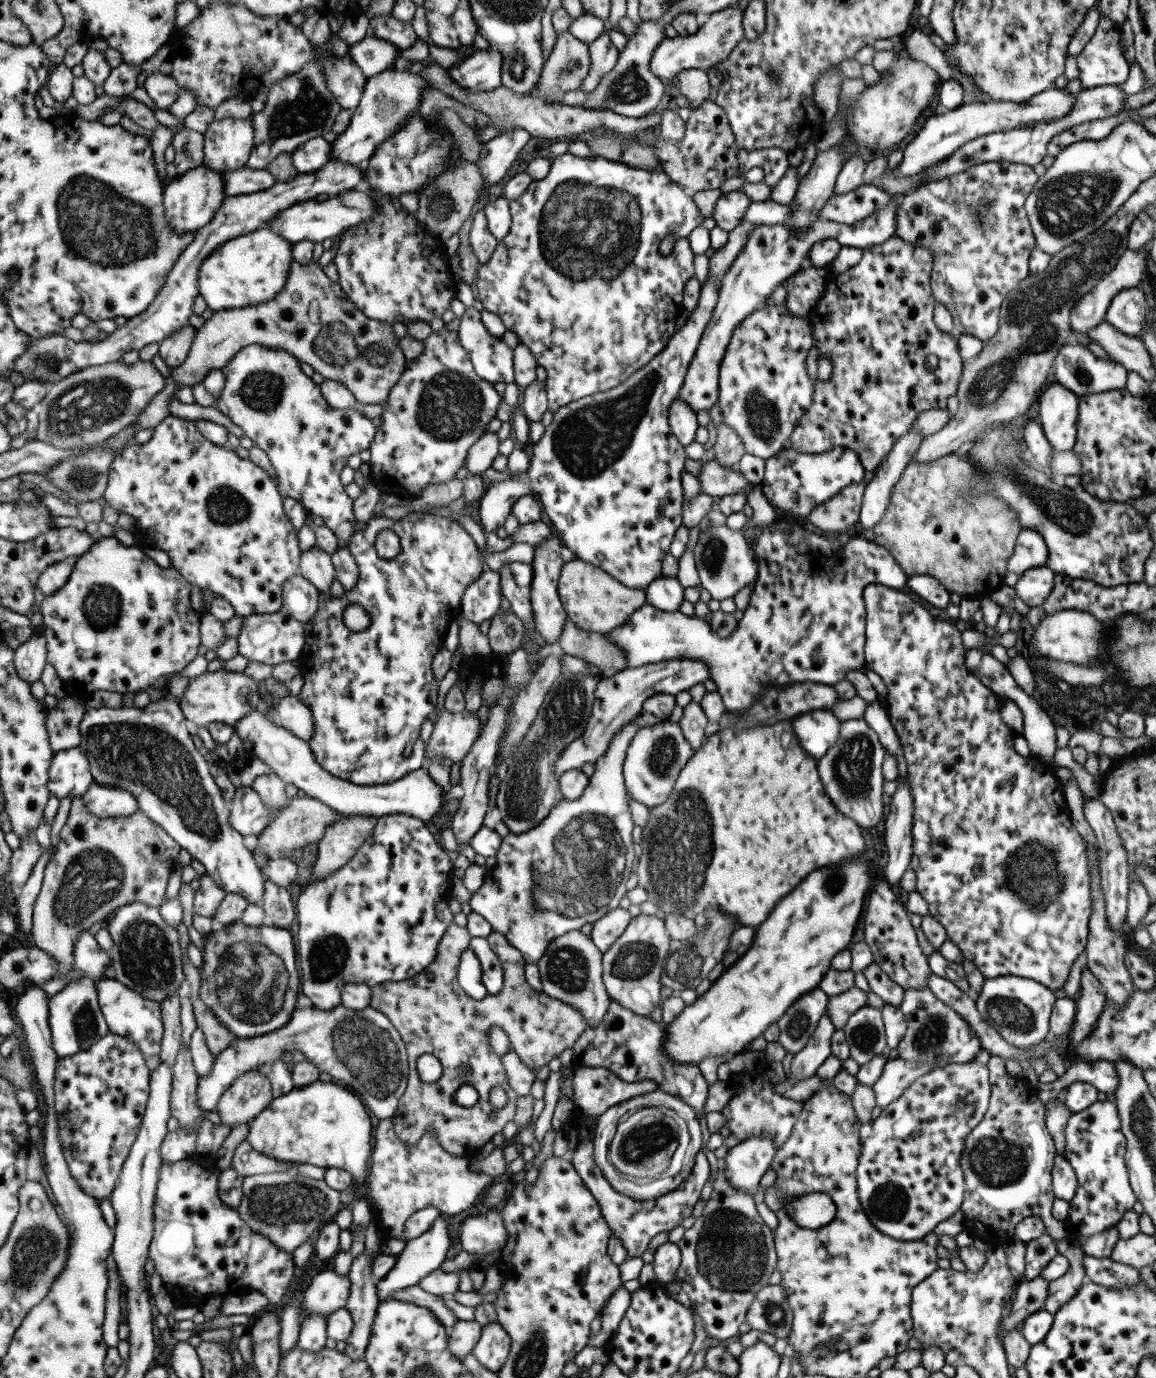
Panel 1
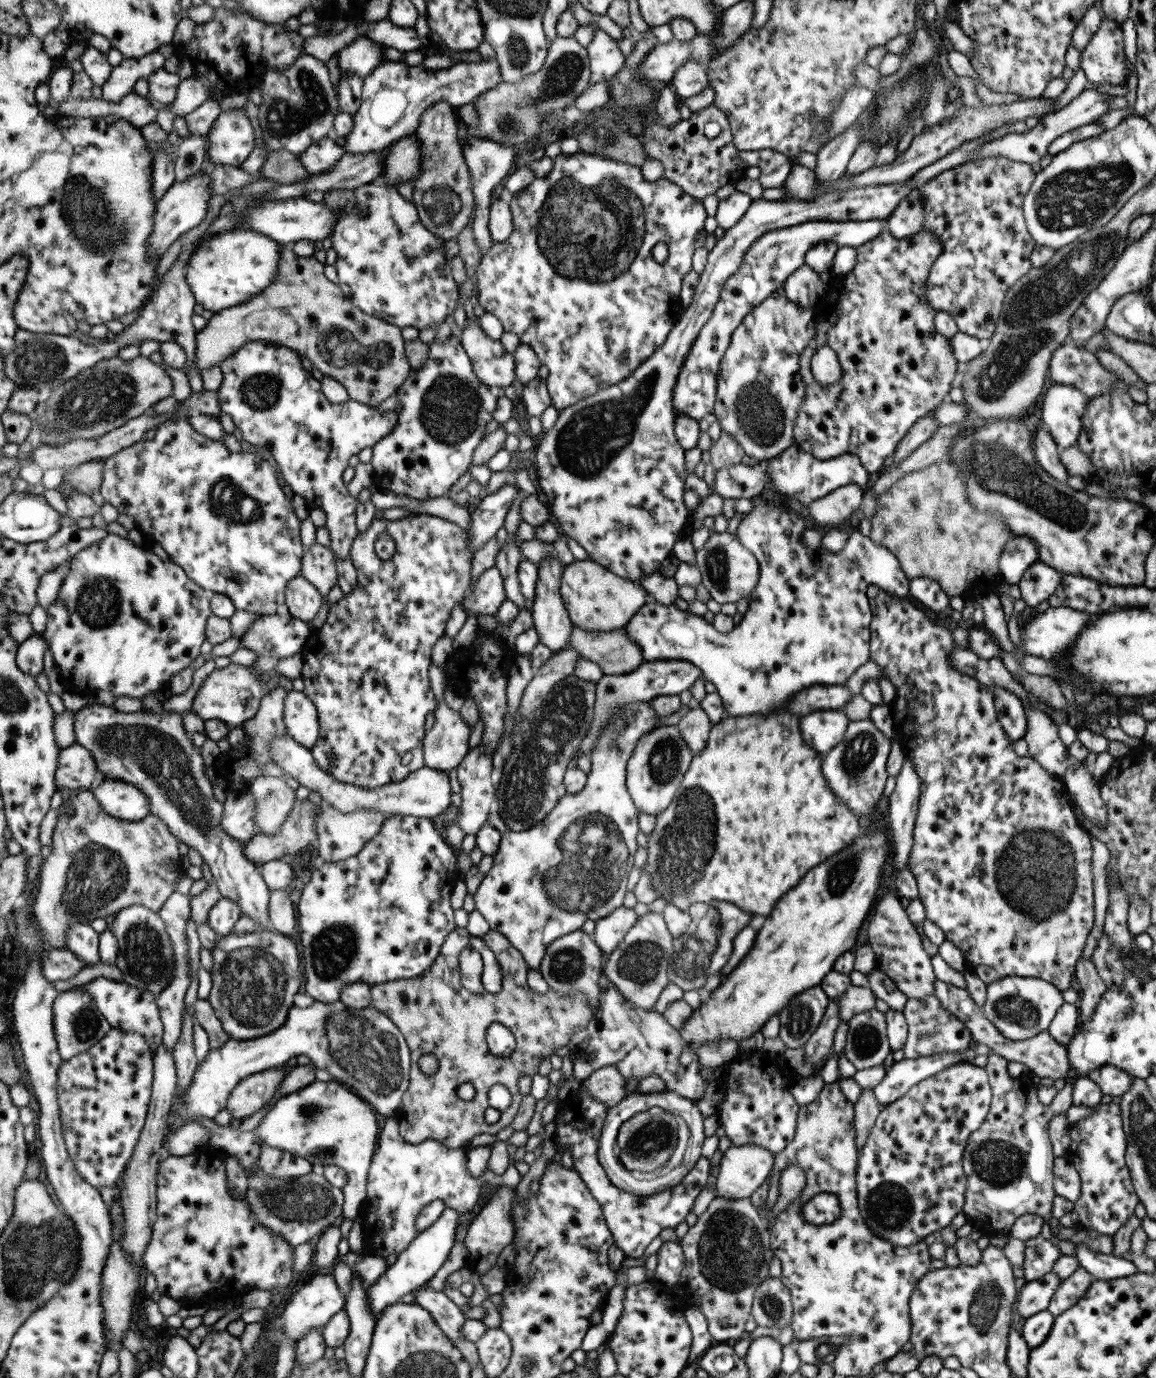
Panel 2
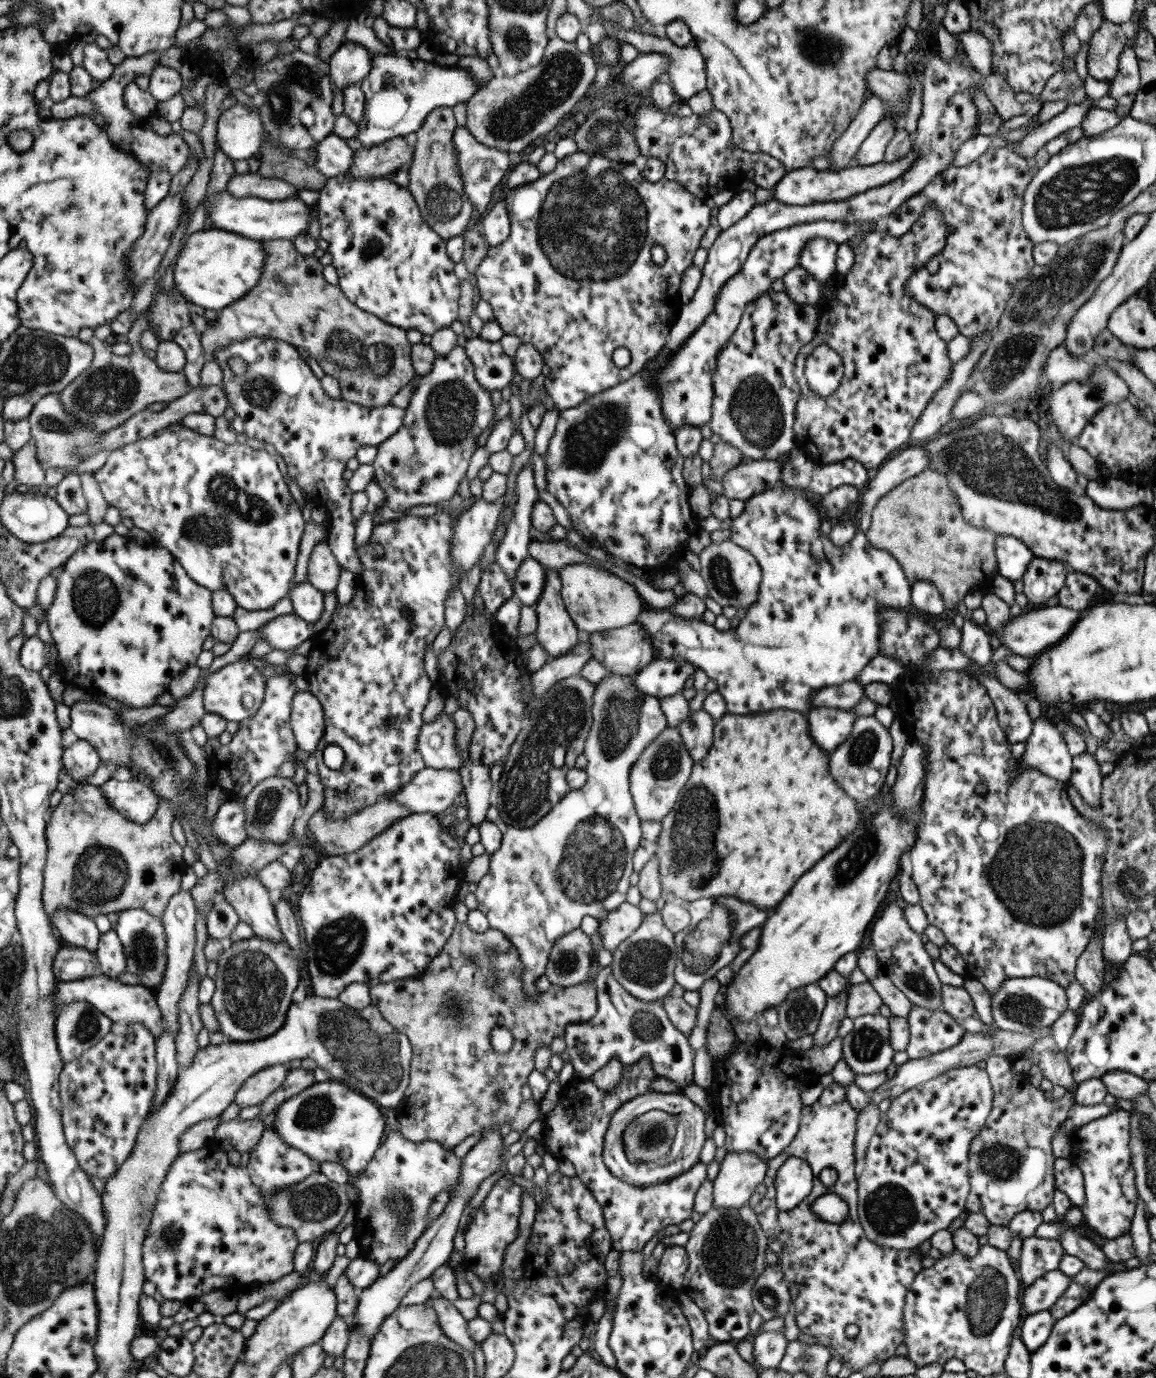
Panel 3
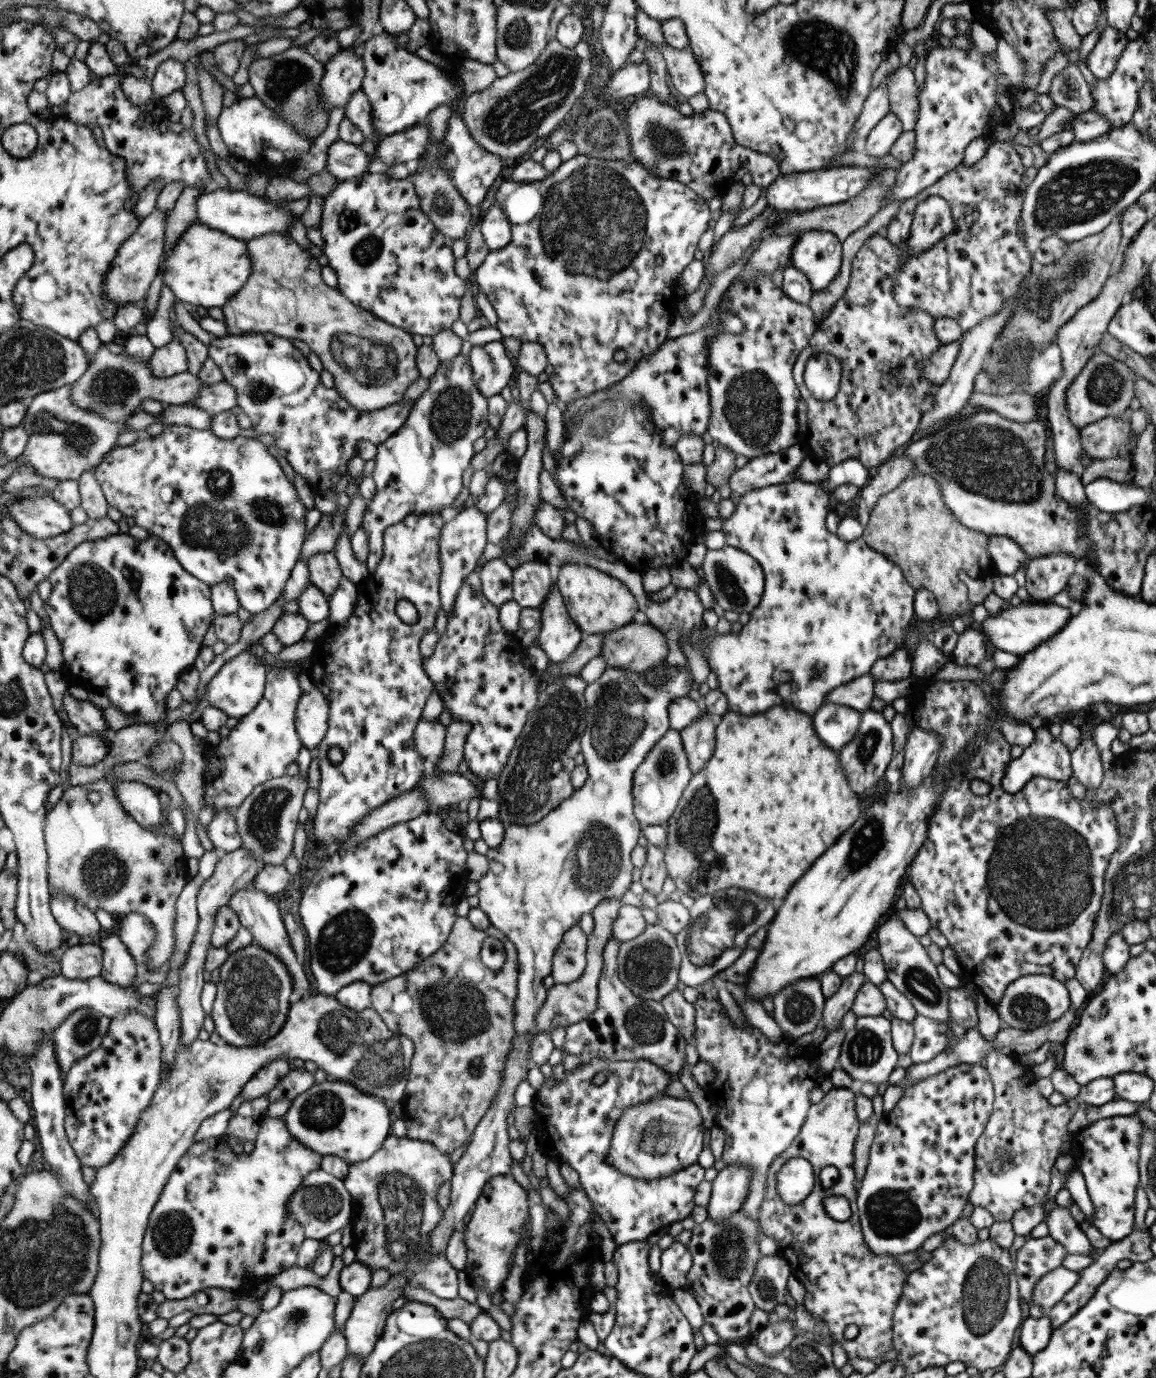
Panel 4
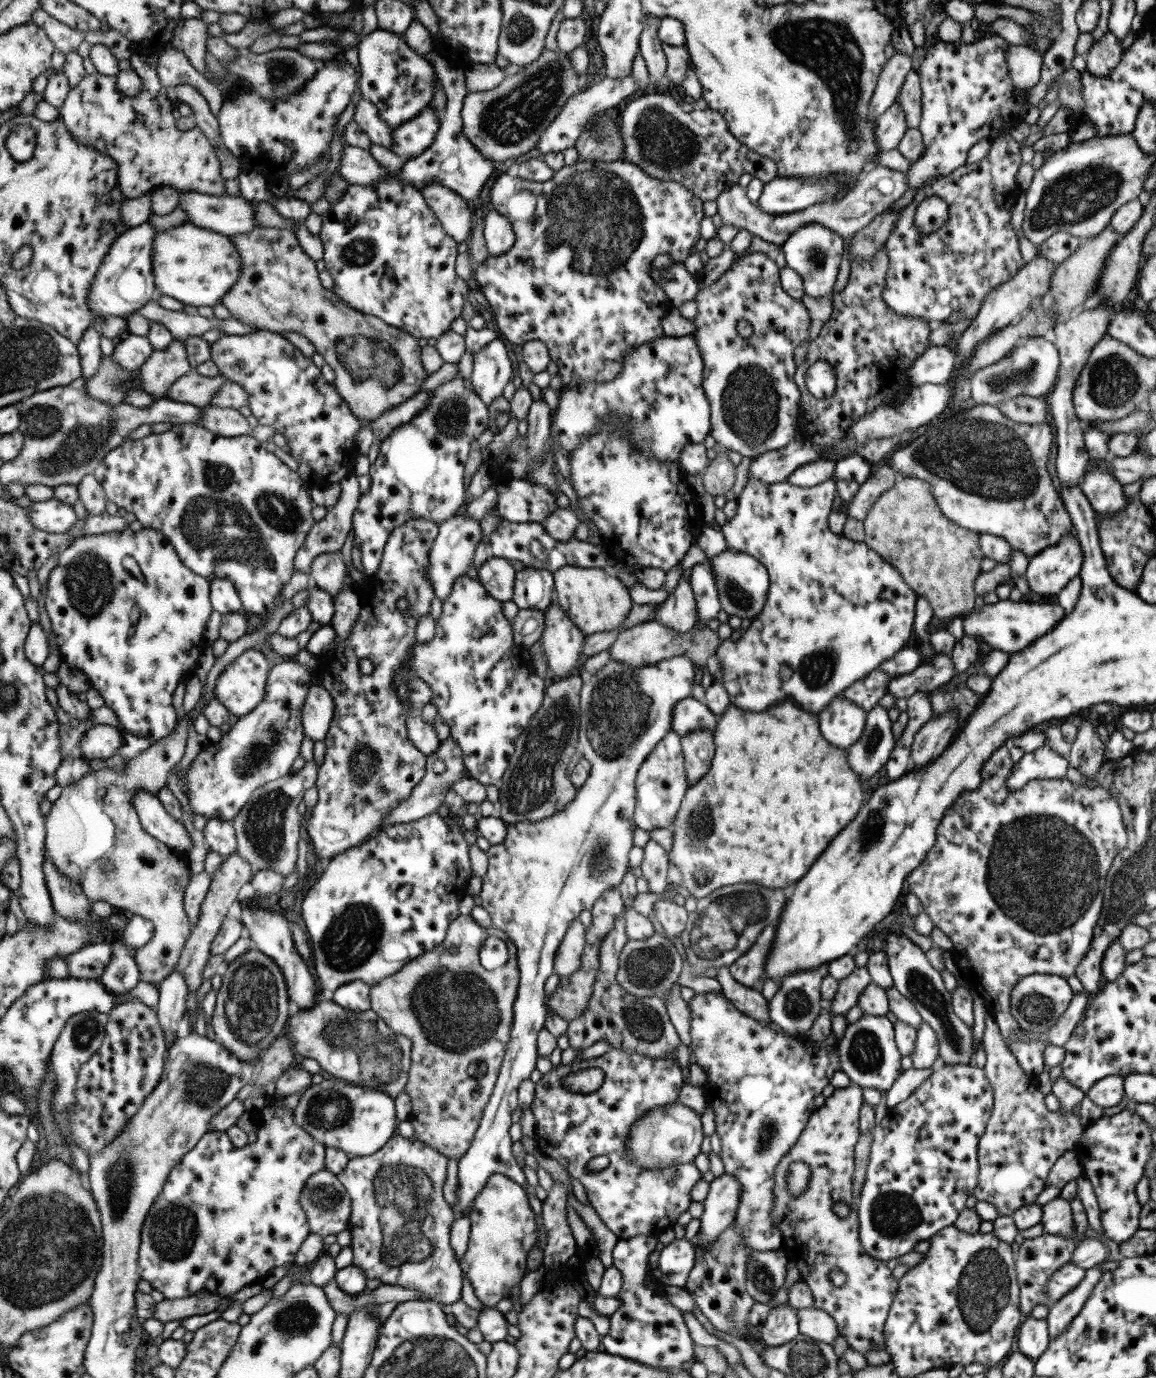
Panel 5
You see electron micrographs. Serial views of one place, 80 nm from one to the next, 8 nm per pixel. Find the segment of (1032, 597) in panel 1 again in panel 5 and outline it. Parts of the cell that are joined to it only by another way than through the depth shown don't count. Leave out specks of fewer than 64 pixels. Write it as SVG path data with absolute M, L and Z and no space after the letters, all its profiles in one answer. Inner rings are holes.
M1074 530L1059 542L1028 557L1025 579L1031 592L1038 595L1057 595L1078 575L1083 562L1080 544Z

